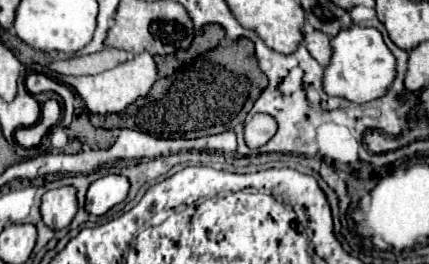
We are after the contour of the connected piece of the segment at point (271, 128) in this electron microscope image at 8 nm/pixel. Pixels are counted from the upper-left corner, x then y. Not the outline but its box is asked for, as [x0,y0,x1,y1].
[244,114,276,148]

